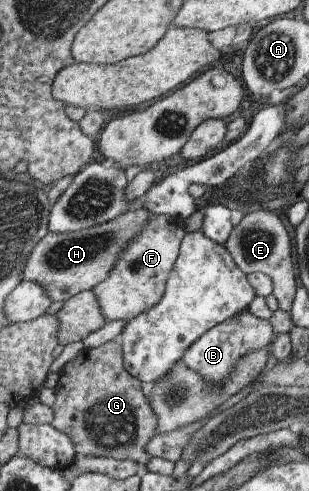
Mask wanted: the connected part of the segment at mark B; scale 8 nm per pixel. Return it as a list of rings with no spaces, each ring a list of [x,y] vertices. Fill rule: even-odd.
[[[247,308],[201,335],[188,347],[182,359],[192,370],[199,372],[203,377],[207,376],[210,384],[220,386],[220,381],[230,374],[234,364],[241,356],[252,350],[266,349],[272,337],[273,331],[270,322],[258,319]]]

